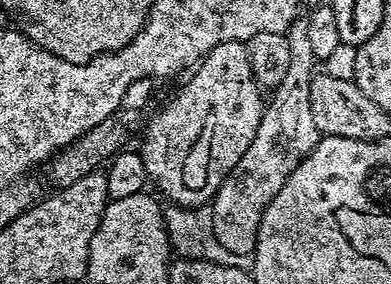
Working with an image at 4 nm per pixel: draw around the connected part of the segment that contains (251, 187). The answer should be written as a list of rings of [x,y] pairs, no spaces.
[[[299,16],[289,25],[287,37],[291,48],[291,64],[287,67],[282,82],[277,85],[276,90],[272,91],[271,101],[265,107],[265,115],[261,118],[259,132],[255,136],[255,140],[251,140],[247,152],[243,152],[243,160],[239,160],[239,164],[235,164],[235,168],[227,176],[227,180],[223,180],[223,184],[217,189],[217,195],[214,196],[211,203],[211,209],[213,209],[211,237],[219,240],[219,244],[223,244],[223,248],[227,248],[227,252],[252,255],[254,248],[257,247],[257,233],[259,224],[263,220],[263,212],[271,204],[271,200],[275,200],[279,188],[283,188],[283,184],[287,184],[291,172],[295,172],[297,165],[318,144],[319,135],[315,128],[315,116],[311,116],[311,80],[315,73],[313,65],[318,65],[319,60],[311,52],[311,40],[307,40],[308,23],[308,17]]]

